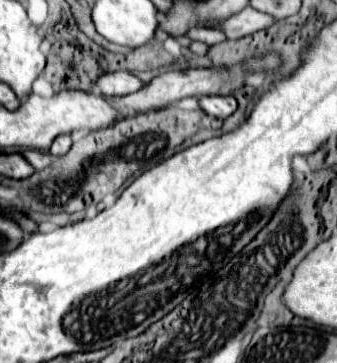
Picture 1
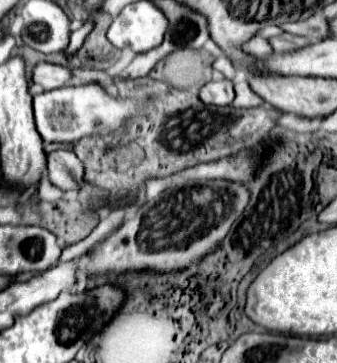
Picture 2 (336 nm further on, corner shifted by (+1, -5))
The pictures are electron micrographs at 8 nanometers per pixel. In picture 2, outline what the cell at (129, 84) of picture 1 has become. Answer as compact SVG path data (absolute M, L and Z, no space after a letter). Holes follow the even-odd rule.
M38 63L32 69L32 81L40 83L46 91L62 87L70 81L70 69L62 67L62 65L52 65L52 63Z

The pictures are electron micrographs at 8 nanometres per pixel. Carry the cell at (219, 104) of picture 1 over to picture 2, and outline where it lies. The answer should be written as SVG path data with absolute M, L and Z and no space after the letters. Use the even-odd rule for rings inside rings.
M216 79L216 81L208 81L202 89L200 89L200 99L208 105L230 105L234 99L234 89L232 89L232 81L228 79Z

